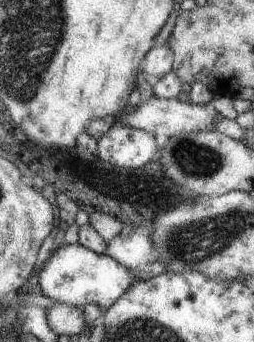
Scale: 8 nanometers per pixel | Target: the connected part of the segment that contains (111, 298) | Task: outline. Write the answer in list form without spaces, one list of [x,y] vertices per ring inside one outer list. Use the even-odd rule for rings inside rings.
[[[64,244],[57,249],[53,249],[49,258],[43,263],[43,268],[37,274],[37,280],[43,295],[51,297],[57,304],[72,305],[83,309],[85,305],[91,303],[98,305],[104,312],[112,307],[121,296],[129,289],[136,285],[140,280],[132,269],[127,269],[121,265],[116,258],[109,257],[109,254],[99,254],[89,248],[85,248],[82,244]]]

